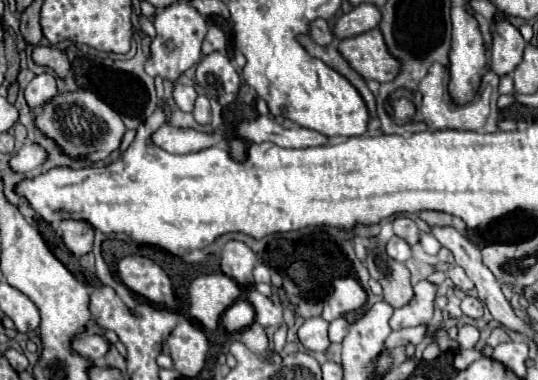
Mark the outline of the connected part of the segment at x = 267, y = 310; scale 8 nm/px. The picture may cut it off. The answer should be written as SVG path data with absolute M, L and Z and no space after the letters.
M250 291L248 301L256 311L256 323L260 323L262 327L282 323L282 305L280 305L280 299L276 293L274 293L274 297L264 297L258 291Z

